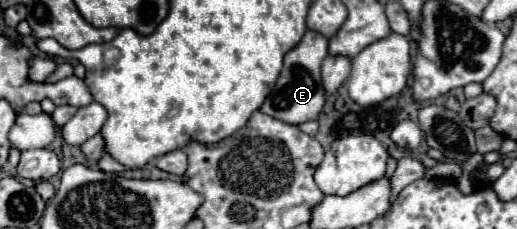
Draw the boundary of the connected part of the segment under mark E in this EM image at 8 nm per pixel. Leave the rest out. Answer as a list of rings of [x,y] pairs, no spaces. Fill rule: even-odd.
[[[307,31],[299,41],[299,45],[285,55],[285,63],[277,79],[277,85],[265,99],[261,111],[291,125],[315,119],[325,103],[325,93],[321,83],[321,63],[325,57],[327,57],[327,37],[323,37],[317,31]]]

